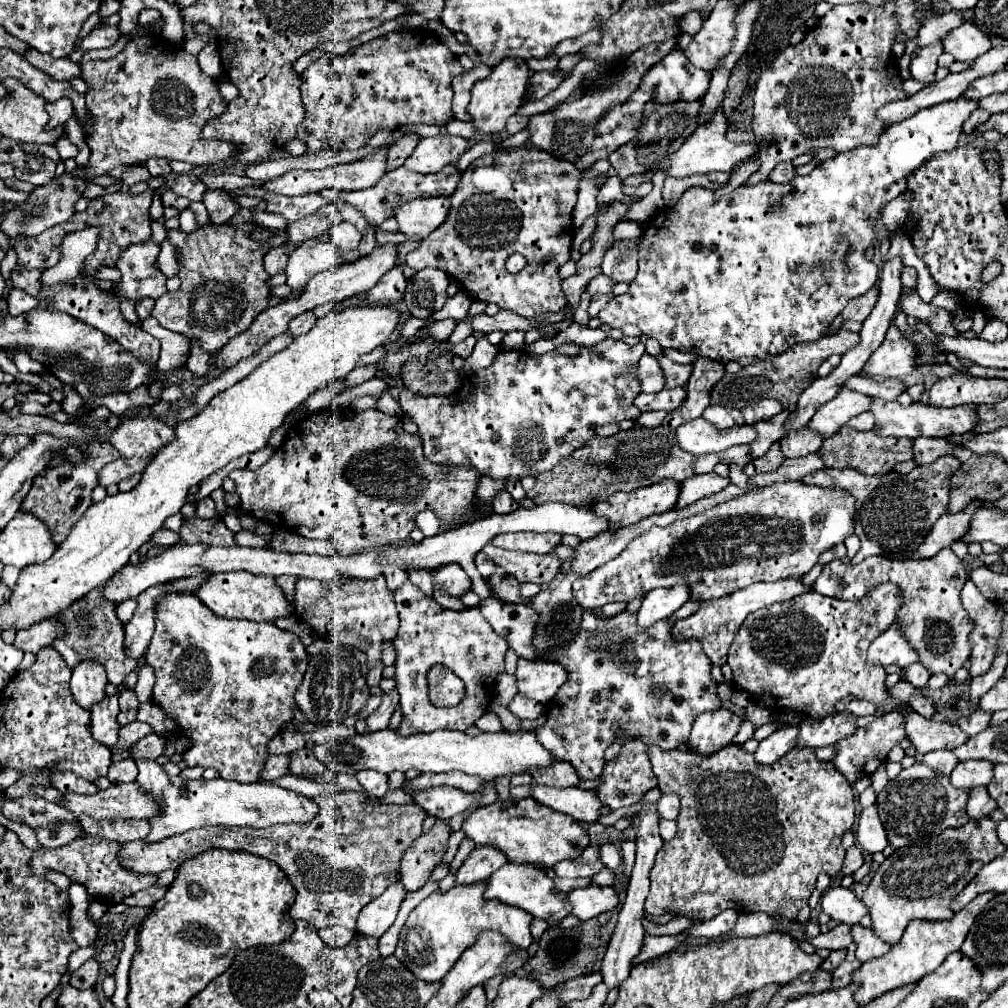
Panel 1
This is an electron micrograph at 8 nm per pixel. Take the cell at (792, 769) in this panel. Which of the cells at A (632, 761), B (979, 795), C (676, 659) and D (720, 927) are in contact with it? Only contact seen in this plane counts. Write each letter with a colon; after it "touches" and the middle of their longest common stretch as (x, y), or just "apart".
A: touches (651, 766)
B: apart
C: touches (662, 748)
D: touches (720, 912)

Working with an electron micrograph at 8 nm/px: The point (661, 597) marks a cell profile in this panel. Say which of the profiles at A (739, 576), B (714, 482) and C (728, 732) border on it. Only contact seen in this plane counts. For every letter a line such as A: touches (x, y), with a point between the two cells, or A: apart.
A: touches (672, 586)
B: apart
C: apart

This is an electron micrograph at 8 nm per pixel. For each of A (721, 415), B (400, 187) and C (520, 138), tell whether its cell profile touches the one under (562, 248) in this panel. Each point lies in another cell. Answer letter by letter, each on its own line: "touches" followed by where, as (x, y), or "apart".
A: apart
B: touches (457, 185)
C: touches (516, 147)

